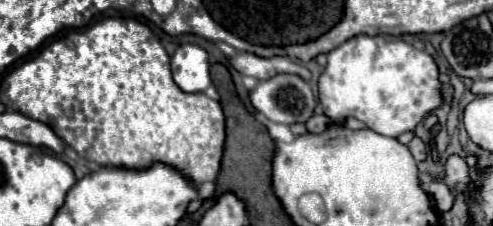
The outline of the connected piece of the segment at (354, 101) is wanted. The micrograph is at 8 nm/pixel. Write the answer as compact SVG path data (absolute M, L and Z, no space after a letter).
M362 34L330 50L326 58L326 68L318 78L318 100L332 122L354 116L370 130L396 138L412 132L418 122L444 104L434 58L404 40Z

